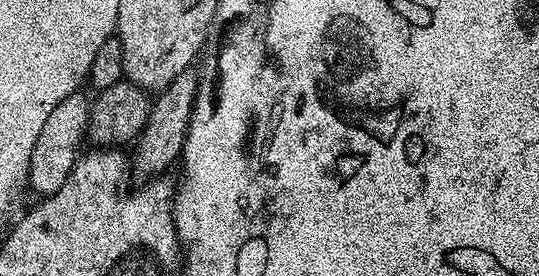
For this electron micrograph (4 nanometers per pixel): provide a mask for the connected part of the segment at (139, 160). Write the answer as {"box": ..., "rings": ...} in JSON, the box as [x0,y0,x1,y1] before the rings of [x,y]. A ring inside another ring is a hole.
{"box":[131,71,197,179],"rings":[[[193,71],[181,73],[168,87],[156,94],[151,115],[147,123],[141,128],[141,134],[135,138],[131,152],[131,173],[135,178],[153,179],[169,164],[176,162],[181,156],[181,147],[185,142],[185,135],[189,131],[189,122],[193,120],[195,106],[193,100],[197,97],[197,77]]]}

